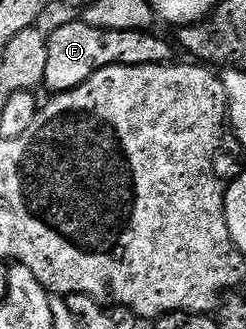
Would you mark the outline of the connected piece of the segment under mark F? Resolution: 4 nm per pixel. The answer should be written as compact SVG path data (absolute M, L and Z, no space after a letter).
M82 22L63 24L55 33L47 36L49 59L45 61L43 84L48 93L68 92L81 86L93 73L114 64L141 66L142 64L165 64L172 59L171 48L154 31L101 30Z

